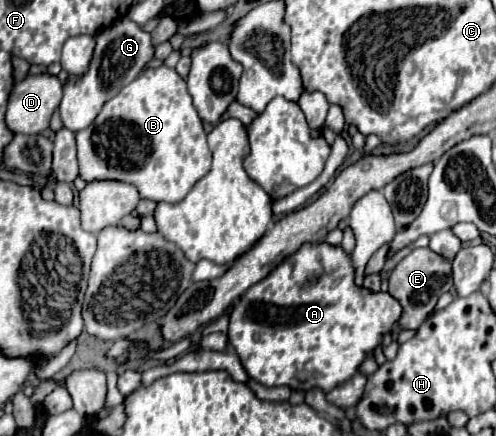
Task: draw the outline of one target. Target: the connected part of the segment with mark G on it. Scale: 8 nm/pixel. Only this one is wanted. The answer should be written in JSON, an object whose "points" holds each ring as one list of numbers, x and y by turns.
{"points":[[123,17,111,27,107,27,103,33,97,35,97,47,89,71,79,77,71,75,63,89,63,101,59,105,63,125,69,127,71,131,81,131,89,127,97,113,101,111,103,103,117,95,125,85,129,85,151,59,153,59,151,37,137,23]]}

